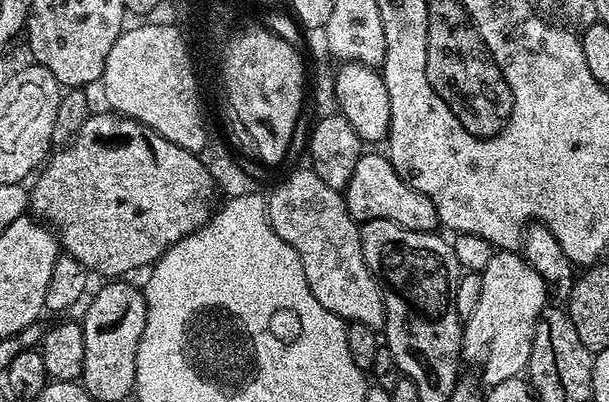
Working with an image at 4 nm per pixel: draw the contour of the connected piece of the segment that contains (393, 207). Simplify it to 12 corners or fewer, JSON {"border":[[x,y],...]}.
{"border":[[363,152],[345,187],[351,219],[437,230],[432,199],[389,157]]}

